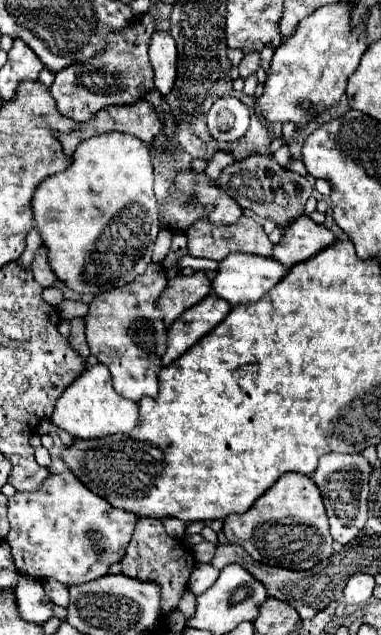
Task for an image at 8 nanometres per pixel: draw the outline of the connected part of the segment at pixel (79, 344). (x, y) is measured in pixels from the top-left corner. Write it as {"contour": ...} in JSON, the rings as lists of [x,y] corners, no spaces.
{"contour":[[[72,319],[72,333],[70,333],[68,341],[70,341],[70,345],[72,345],[84,359],[90,355],[88,345],[86,345],[86,335],[84,335],[84,323],[82,323],[82,319]]]}

